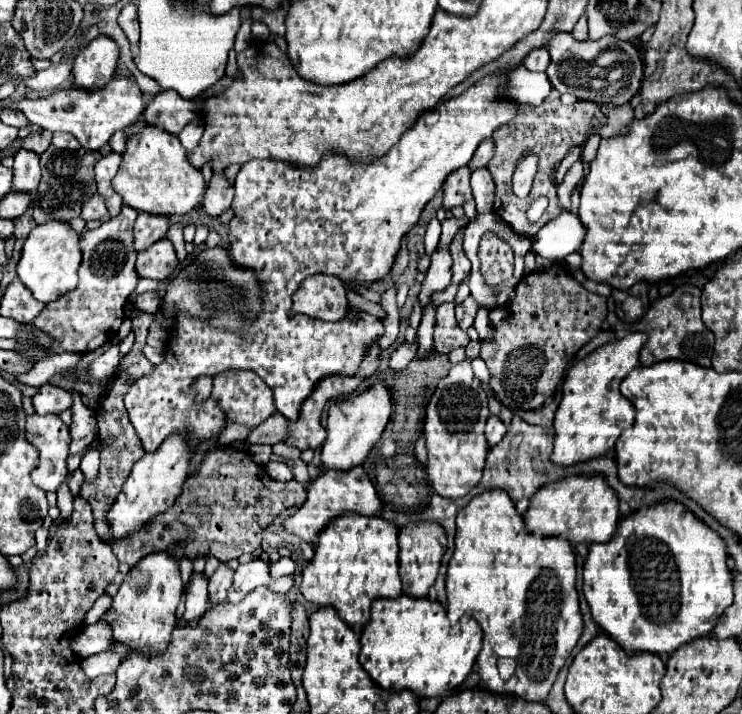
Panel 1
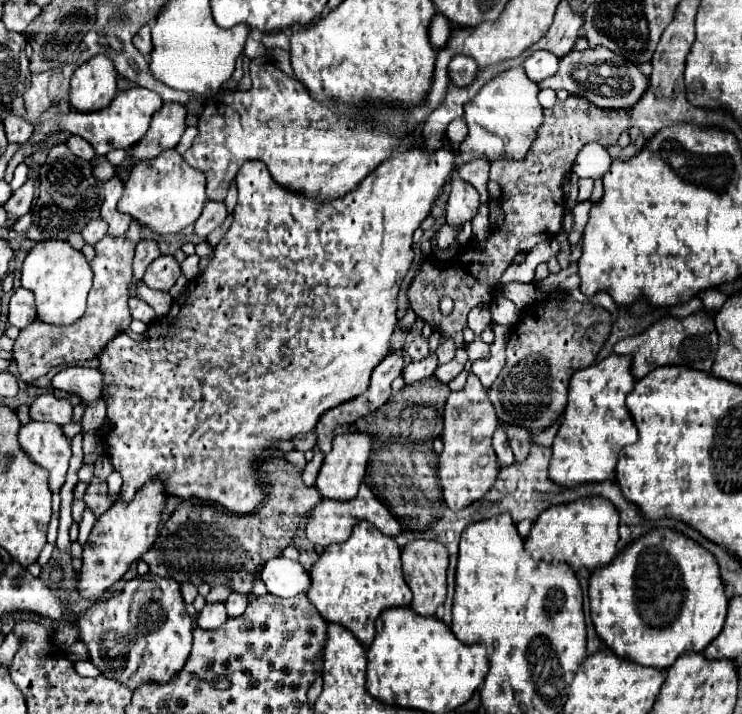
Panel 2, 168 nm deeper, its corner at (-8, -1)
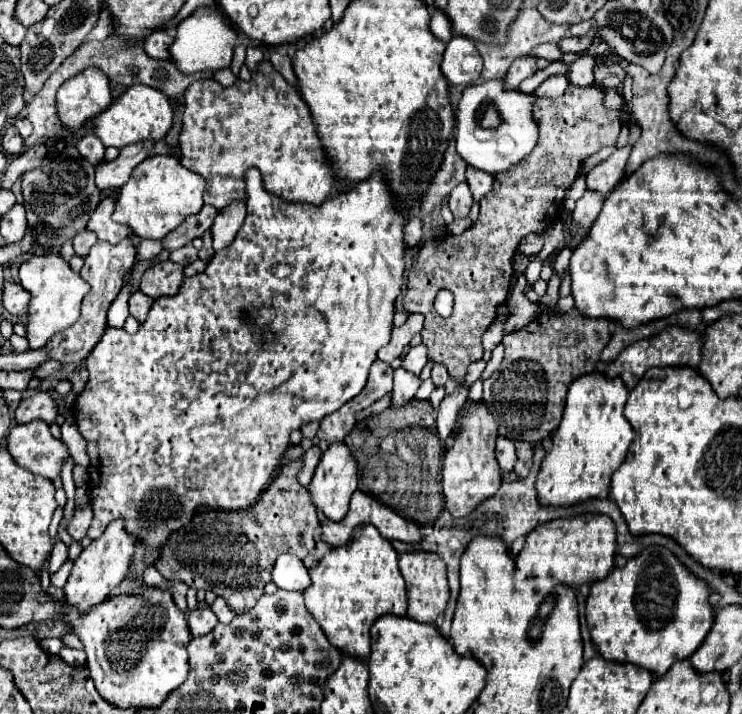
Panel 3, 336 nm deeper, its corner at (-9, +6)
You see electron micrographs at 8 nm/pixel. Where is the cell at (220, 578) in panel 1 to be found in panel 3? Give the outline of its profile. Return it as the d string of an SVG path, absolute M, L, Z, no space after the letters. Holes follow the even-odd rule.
M199 606L189 614L189 630L191 636L203 636L207 632L211 632L217 624L217 616L209 606Z

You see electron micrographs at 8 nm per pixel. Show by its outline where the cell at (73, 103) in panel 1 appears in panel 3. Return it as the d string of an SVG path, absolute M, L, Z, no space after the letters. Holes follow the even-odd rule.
M135 84L127 88L127 92L121 98L117 98L107 110L103 110L91 122L93 122L93 132L99 136L103 146L123 148L127 144L143 140L163 140L171 128L173 110L169 98L163 92L157 92L155 88L149 88L145 84Z

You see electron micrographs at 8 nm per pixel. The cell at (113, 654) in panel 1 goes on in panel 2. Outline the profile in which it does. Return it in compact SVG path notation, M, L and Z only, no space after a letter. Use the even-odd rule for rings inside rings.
M88 659L86 661L76 661L74 667L76 667L76 673L82 675L82 677L96 677L96 675L100 675L100 671Z

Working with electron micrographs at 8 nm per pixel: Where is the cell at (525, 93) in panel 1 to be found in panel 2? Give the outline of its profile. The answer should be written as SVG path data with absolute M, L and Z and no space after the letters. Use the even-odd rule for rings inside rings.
M510 67L494 75L478 95L464 105L464 121L468 123L468 135L460 145L460 159L464 163L476 157L486 157L490 163L496 159L524 159L542 125L538 83L530 81L522 67Z

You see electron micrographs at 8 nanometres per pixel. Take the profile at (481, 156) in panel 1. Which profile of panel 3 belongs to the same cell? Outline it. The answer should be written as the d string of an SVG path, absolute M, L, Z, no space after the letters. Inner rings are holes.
M467 166L467 184L471 188L471 194L475 200L485 198L487 192L493 188L493 176L489 172L481 172L473 166Z

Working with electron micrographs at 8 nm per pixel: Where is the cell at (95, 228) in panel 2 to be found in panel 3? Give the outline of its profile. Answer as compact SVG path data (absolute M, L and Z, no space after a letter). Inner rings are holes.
M83 228L81 232L77 232L77 236L73 238L73 248L75 248L75 254L79 256L87 256L91 246L97 242L97 236L93 236L91 230Z

